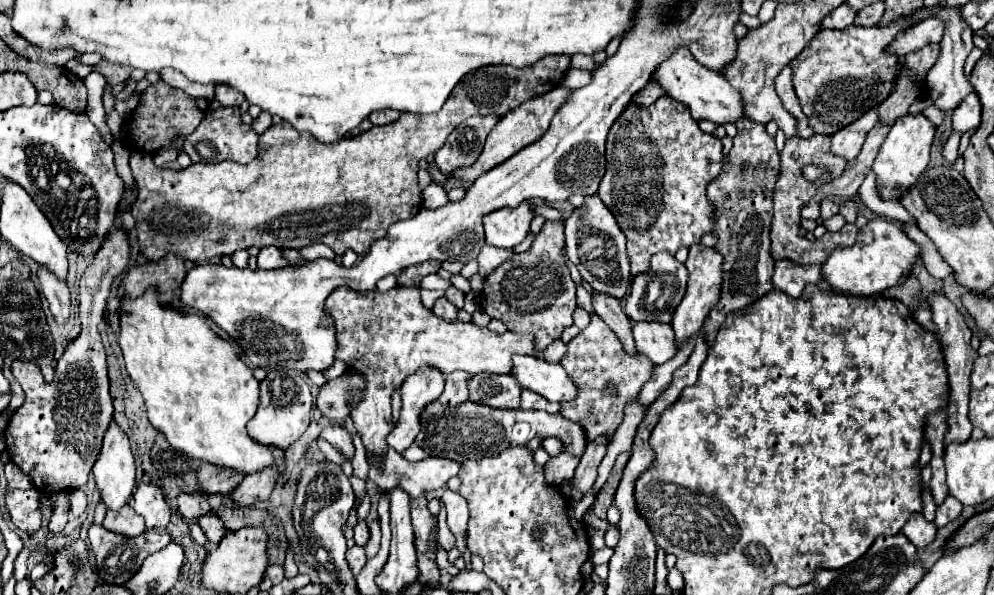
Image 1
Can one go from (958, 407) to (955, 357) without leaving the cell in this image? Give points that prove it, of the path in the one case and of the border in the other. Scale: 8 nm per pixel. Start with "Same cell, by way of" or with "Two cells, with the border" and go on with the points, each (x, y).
Same cell, by way of (964, 381)

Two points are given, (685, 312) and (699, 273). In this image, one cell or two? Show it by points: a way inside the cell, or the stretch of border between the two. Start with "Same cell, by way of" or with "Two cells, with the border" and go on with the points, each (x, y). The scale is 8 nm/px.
Same cell, by way of (695, 293)

